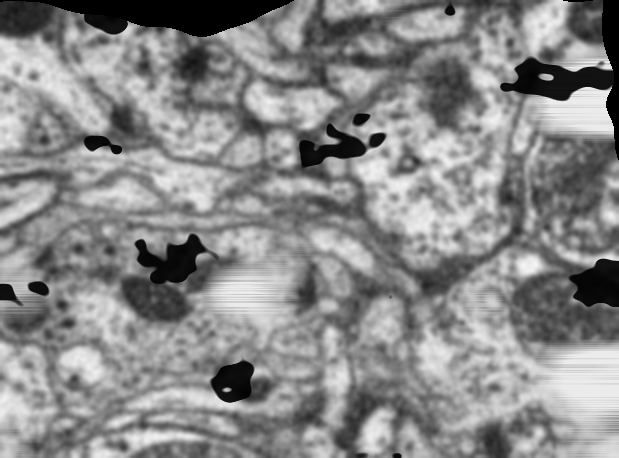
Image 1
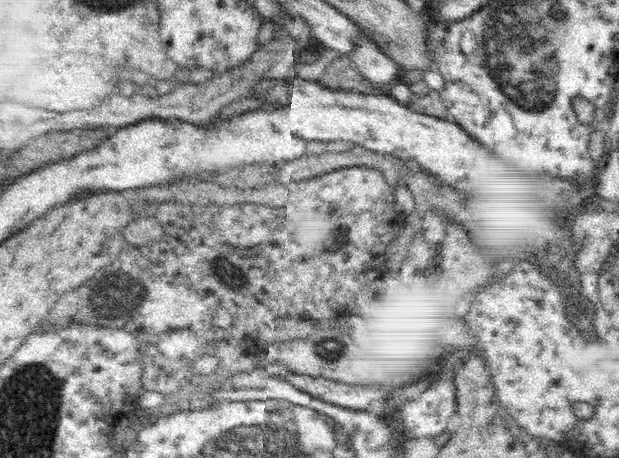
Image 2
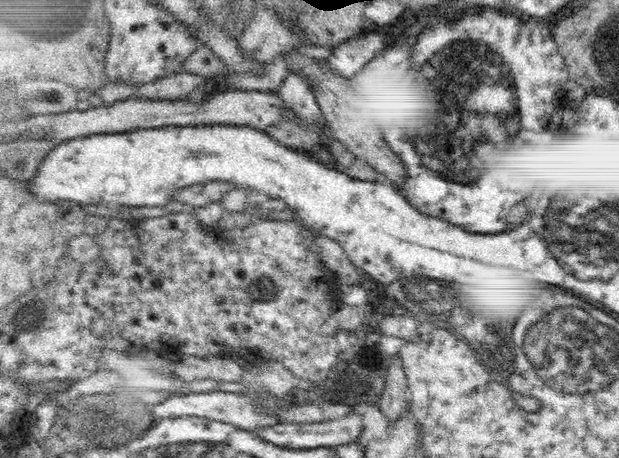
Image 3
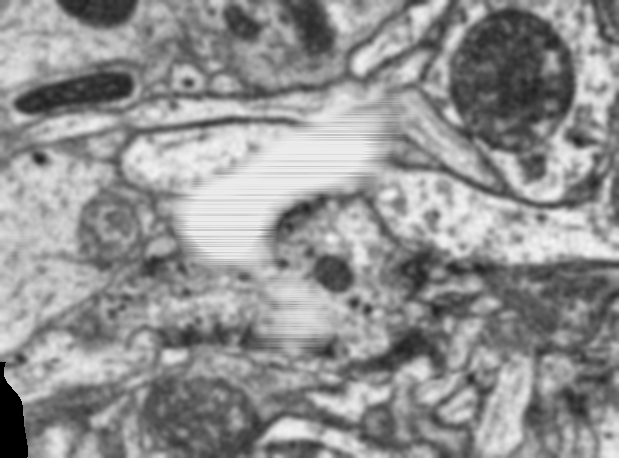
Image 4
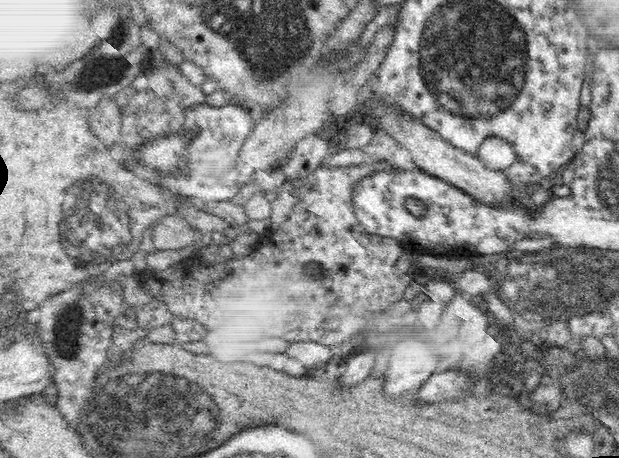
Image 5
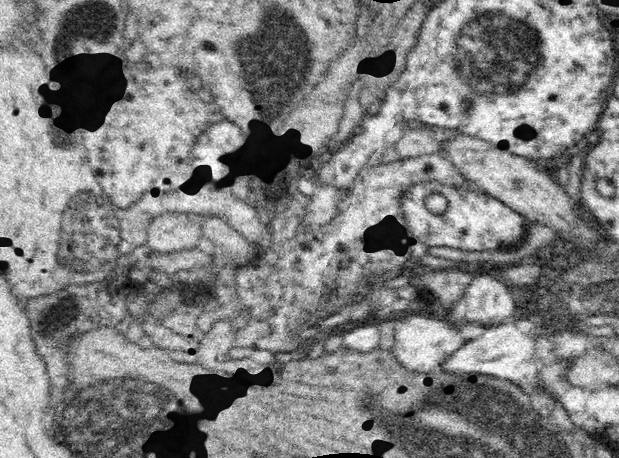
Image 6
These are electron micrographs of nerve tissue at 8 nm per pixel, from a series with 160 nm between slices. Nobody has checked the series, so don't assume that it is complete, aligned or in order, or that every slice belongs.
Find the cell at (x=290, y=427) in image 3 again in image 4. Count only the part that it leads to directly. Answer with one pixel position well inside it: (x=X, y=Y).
(x=463, y=409)

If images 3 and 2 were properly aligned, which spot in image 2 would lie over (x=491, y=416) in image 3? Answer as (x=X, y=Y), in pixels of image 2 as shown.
(x=572, y=362)

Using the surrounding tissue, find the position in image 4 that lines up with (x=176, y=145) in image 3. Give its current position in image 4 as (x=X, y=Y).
(x=234, y=141)

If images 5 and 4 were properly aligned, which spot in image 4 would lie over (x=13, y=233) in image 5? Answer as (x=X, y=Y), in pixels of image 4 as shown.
(x=29, y=240)

